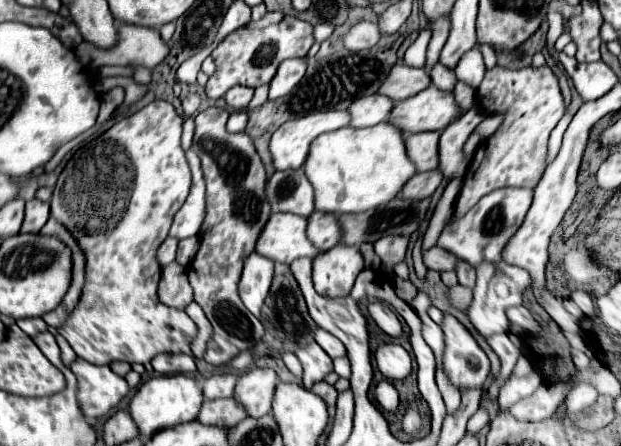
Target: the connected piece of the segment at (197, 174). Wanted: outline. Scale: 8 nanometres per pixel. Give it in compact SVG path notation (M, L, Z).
M192 149L186 151L186 157L188 157L188 165L192 169L192 187L190 187L188 199L184 201L180 211L174 215L174 221L172 221L172 227L168 233L170 237L176 237L176 239L186 239L186 237L198 235L204 215L206 215L206 183L204 183L200 159Z

